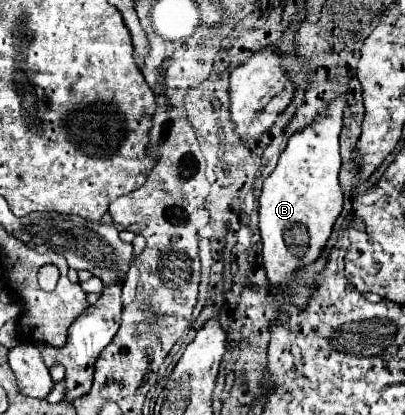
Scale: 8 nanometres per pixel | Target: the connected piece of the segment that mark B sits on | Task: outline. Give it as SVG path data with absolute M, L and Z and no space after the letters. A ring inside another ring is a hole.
M343 98L329 102L327 110L313 126L293 134L277 168L263 182L259 198L259 228L263 238L263 266L271 288L287 286L299 268L313 264L343 210L343 192L339 186L339 132L343 126Z

